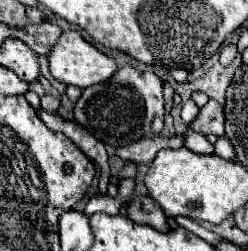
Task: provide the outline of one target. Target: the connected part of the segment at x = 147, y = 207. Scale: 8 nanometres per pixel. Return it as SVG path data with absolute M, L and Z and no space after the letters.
M140 197L140 199L132 199L126 207L128 211L128 217L136 223L142 223L142 225L150 225L158 231L168 231L168 223L166 223L166 215L164 215L164 209L160 209L160 205L156 205L152 201L152 197Z

